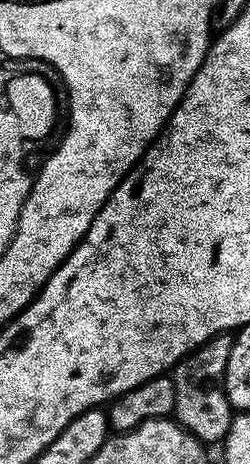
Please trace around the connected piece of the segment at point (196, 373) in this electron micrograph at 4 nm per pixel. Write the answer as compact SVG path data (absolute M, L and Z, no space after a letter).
M228 332L215 334L210 341L203 346L187 354L181 362L177 362L171 371L170 377L174 384L174 418L184 429L188 430L199 442L205 444L223 443L228 437L228 429L234 417L232 405L228 403L226 388L224 387L224 373L226 372L226 360L230 360L230 348L233 335Z

